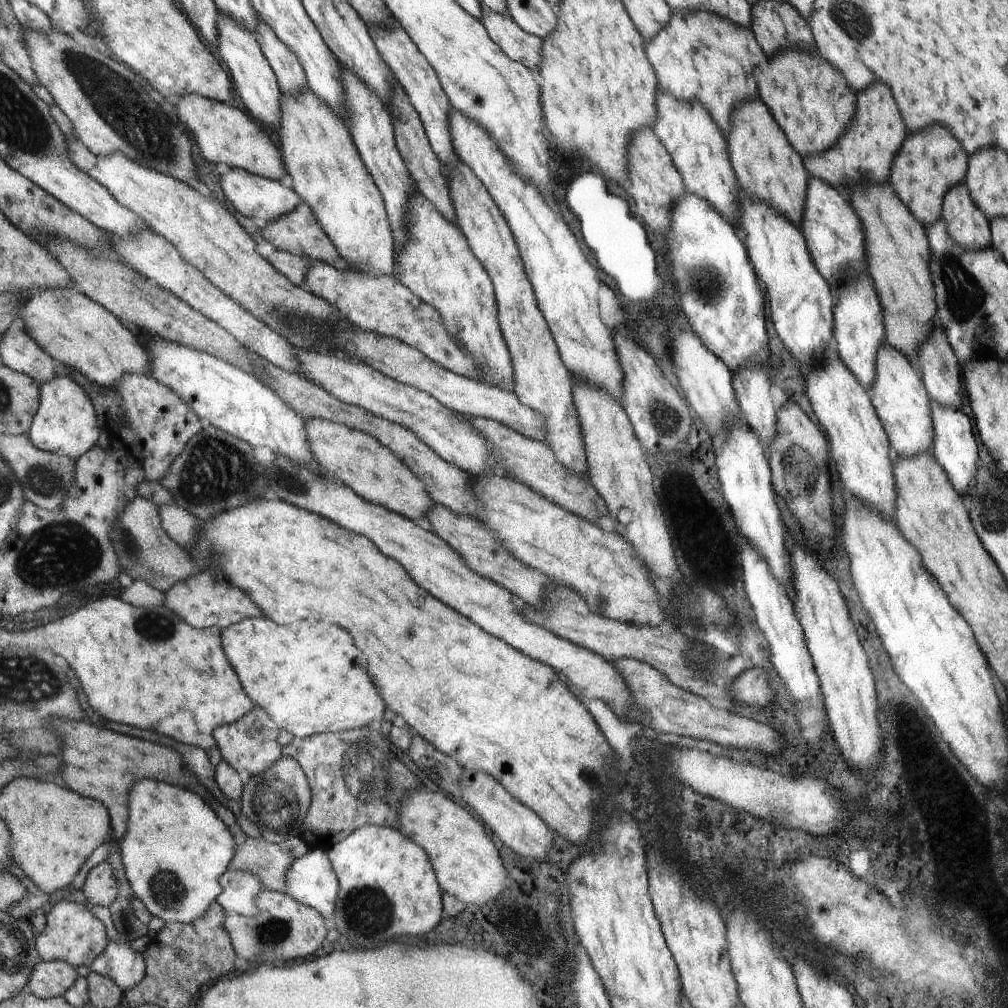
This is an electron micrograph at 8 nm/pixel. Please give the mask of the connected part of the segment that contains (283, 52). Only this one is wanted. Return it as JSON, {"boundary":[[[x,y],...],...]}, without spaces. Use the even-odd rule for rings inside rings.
{"boundary":[[[258,18],[255,36],[262,46],[264,56],[270,62],[278,78],[283,95],[293,95],[307,84],[307,78],[296,55],[276,36],[276,33]]]}

